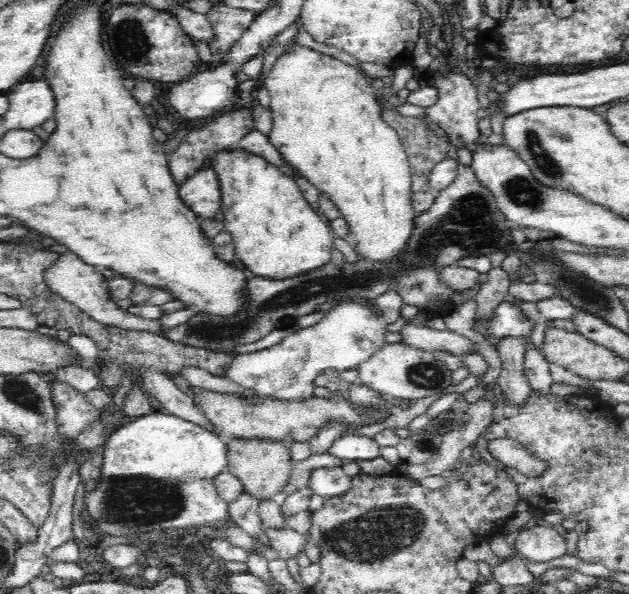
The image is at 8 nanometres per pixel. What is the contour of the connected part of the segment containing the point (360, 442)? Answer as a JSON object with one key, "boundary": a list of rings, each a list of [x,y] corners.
{"boundary":[[[353,434],[338,437],[330,446],[332,454],[350,460],[376,458],[380,456],[380,449],[380,445],[373,438]]]}

